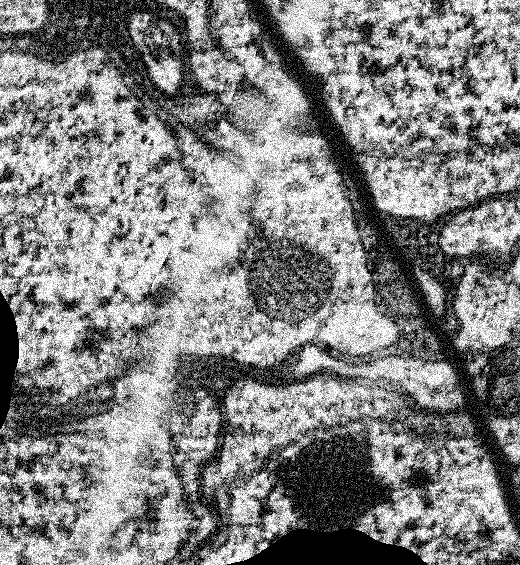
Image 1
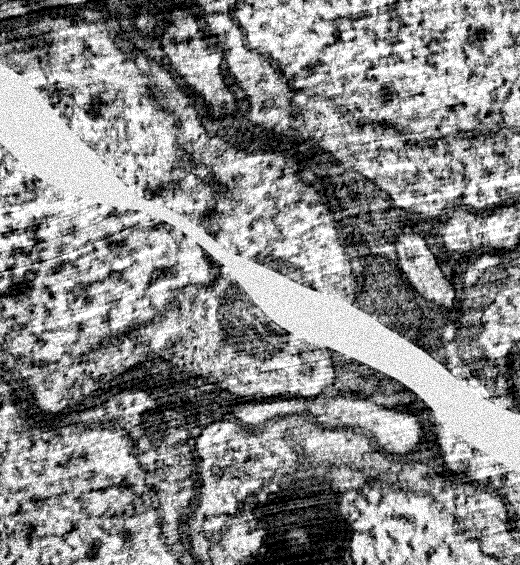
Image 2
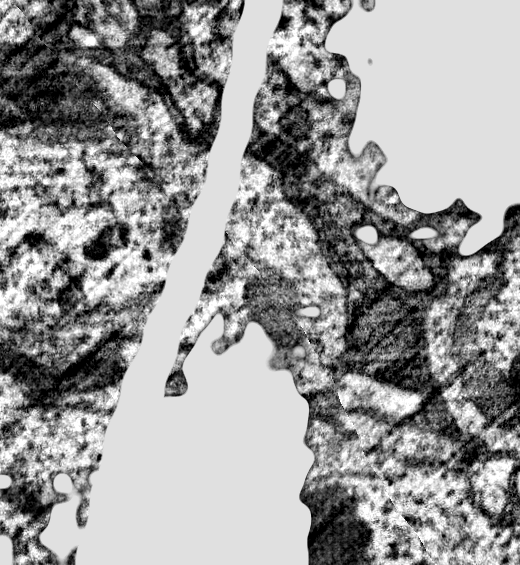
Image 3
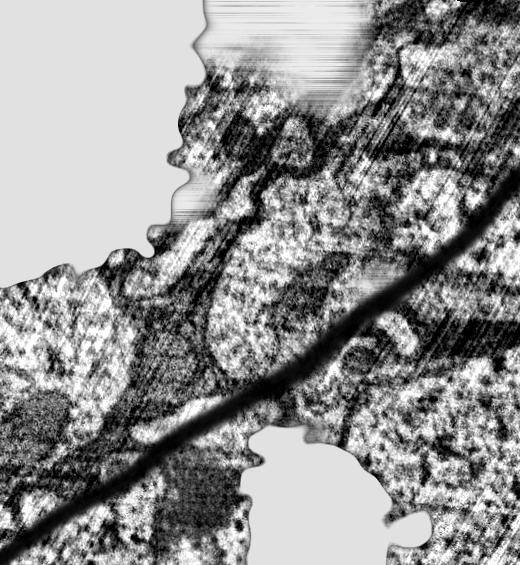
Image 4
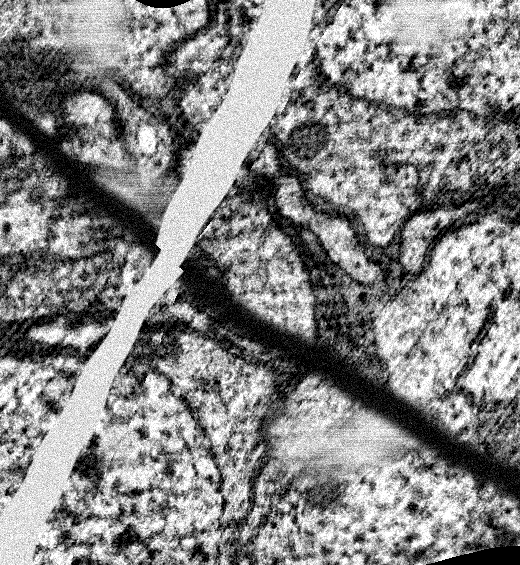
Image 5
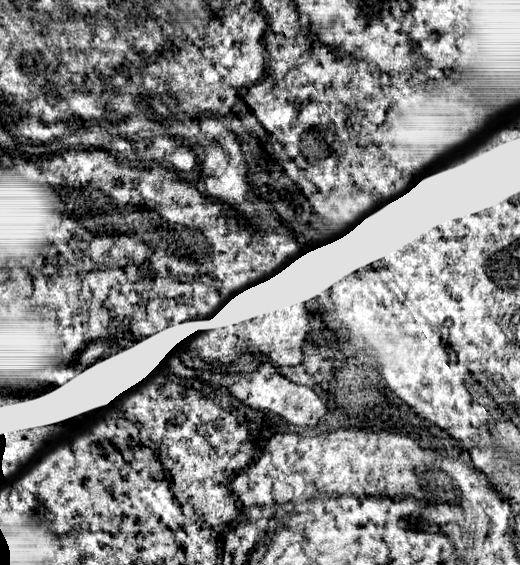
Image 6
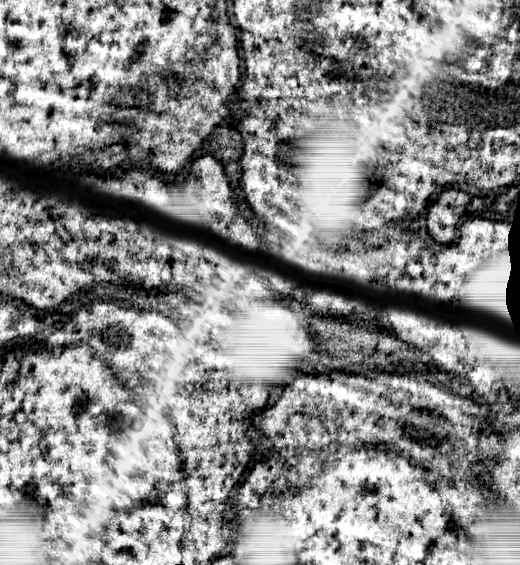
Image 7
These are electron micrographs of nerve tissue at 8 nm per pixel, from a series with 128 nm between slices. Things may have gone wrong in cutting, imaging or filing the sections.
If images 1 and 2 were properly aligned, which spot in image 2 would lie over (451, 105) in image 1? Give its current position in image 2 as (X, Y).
(464, 106)

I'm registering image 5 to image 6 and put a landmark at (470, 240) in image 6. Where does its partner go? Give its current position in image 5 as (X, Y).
(487, 267)

